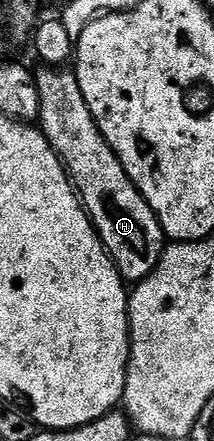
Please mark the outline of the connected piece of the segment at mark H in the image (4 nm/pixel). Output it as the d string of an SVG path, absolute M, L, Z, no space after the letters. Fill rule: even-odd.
M44 66L35 71L35 77L40 101L38 122L46 140L64 163L96 234L112 257L112 263L129 283L140 282L156 270L166 245L156 213L140 195L108 141L101 136L75 73L68 68Z

